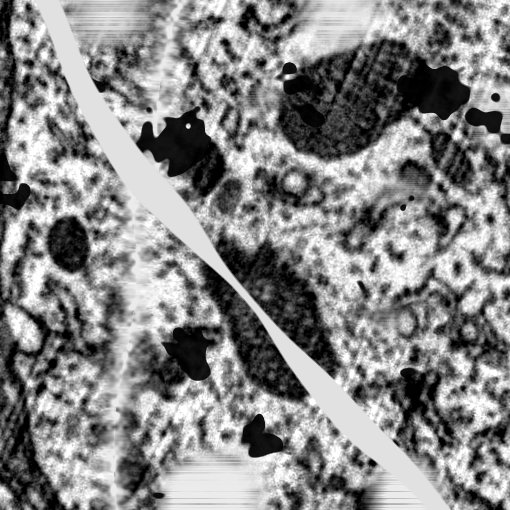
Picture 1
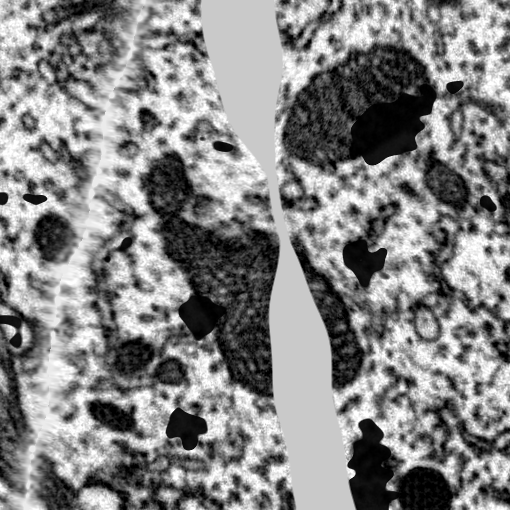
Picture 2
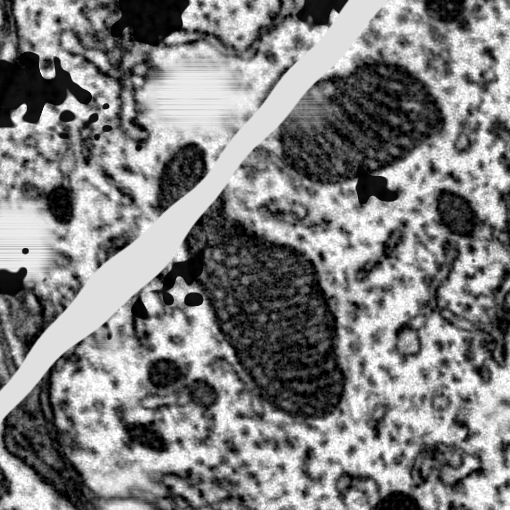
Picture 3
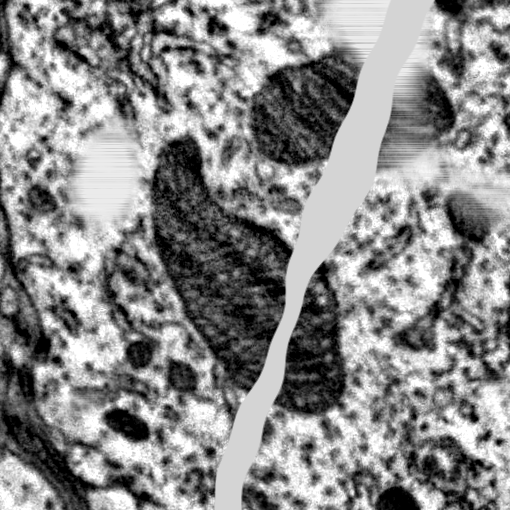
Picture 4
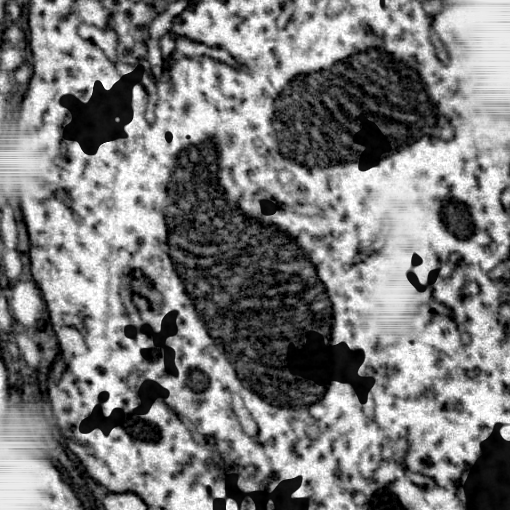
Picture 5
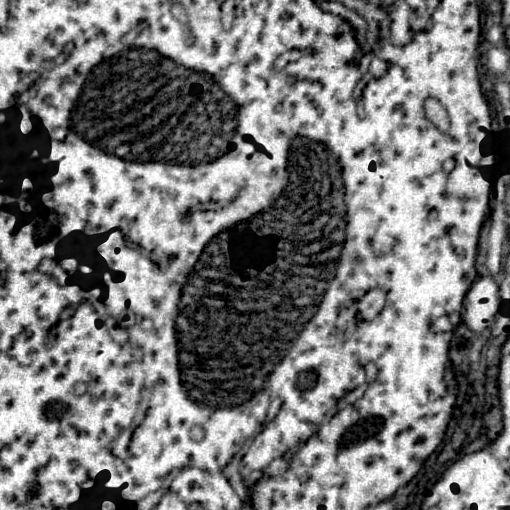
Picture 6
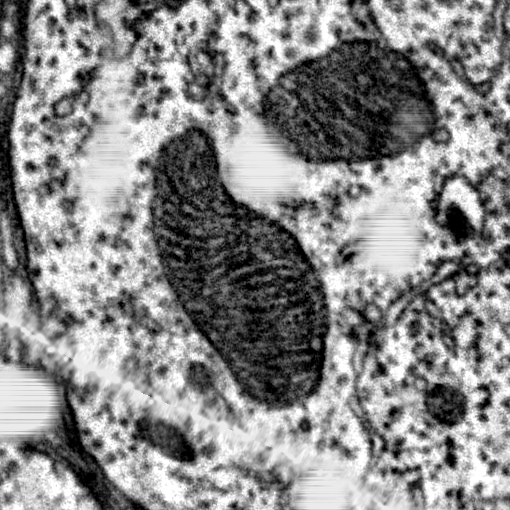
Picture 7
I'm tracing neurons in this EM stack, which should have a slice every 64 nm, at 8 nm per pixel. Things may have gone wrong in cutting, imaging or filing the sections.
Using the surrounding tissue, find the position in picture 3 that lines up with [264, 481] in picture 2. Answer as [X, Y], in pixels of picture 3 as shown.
[304, 500]

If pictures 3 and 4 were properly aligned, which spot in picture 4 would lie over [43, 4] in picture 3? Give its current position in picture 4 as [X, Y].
[32, 6]

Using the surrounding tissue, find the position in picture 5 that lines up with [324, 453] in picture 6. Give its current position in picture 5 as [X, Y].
[185, 453]

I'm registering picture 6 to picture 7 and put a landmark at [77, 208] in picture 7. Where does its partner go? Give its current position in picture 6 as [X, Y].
[423, 213]

